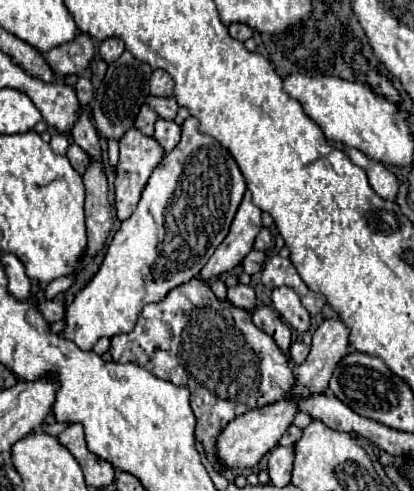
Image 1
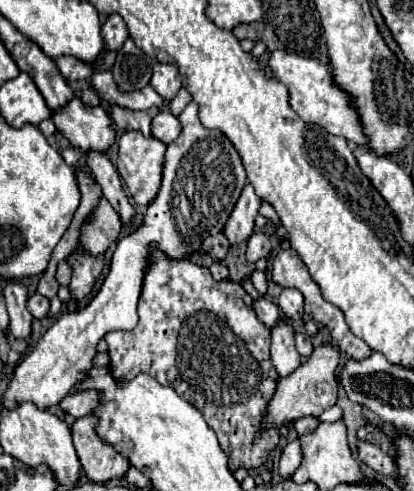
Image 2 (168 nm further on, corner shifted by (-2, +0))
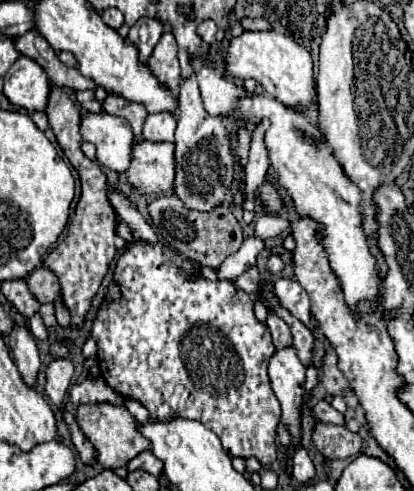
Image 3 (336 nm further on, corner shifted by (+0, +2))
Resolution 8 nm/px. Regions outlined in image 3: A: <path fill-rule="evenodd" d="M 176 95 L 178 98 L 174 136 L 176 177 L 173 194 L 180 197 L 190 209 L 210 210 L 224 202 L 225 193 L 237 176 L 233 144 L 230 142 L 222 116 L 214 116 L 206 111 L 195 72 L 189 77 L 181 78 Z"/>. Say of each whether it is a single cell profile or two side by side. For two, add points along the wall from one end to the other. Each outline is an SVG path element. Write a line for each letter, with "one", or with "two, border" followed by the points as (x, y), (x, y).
A: one

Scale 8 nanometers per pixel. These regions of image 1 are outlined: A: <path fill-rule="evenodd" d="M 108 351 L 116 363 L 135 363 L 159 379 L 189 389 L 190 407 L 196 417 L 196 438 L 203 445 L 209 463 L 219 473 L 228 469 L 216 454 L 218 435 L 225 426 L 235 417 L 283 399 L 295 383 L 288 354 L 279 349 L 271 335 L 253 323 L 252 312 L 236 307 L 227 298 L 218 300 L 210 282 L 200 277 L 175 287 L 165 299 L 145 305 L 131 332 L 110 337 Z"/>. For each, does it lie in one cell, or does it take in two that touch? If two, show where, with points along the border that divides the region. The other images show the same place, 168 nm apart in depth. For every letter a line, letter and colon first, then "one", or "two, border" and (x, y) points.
A: one

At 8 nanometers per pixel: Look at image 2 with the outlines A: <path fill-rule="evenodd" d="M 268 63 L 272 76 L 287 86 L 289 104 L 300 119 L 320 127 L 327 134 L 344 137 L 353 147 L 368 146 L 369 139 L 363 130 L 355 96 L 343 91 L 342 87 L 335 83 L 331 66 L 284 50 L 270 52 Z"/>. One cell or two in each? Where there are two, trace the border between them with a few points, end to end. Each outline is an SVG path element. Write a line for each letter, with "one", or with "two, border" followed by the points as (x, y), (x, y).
A: one

